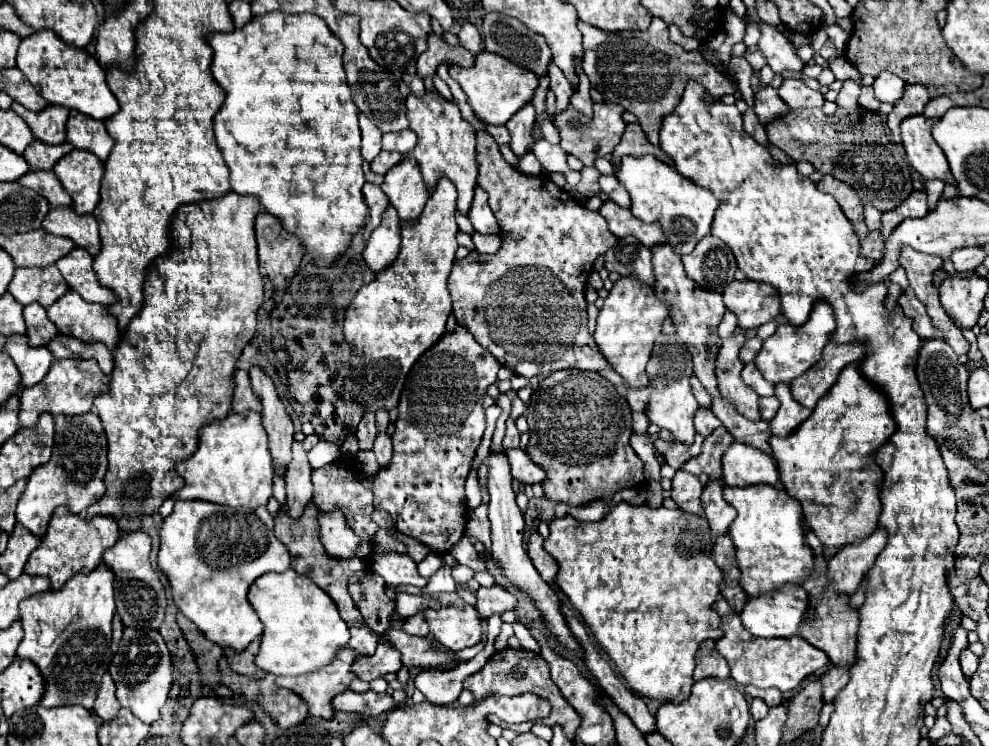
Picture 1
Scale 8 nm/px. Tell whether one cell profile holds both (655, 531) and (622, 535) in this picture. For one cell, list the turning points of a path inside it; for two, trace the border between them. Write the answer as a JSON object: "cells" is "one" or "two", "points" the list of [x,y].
{"cells":"one","points":[[627,540]]}

